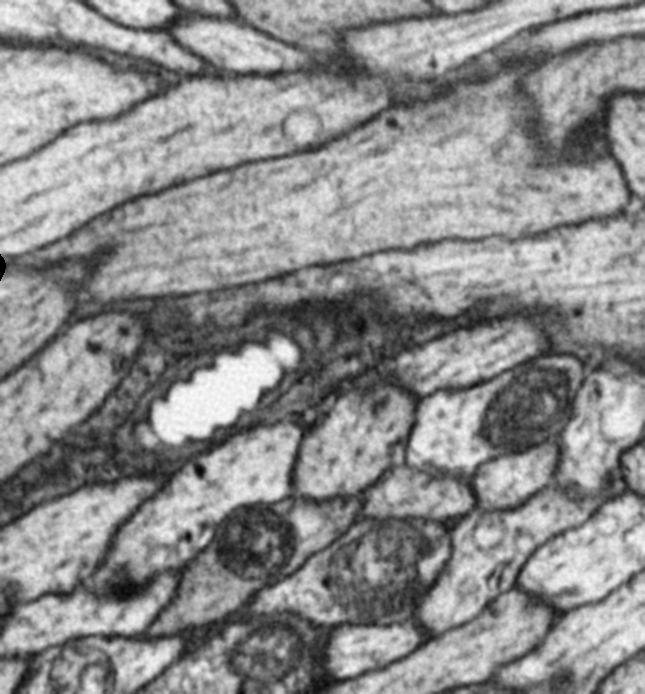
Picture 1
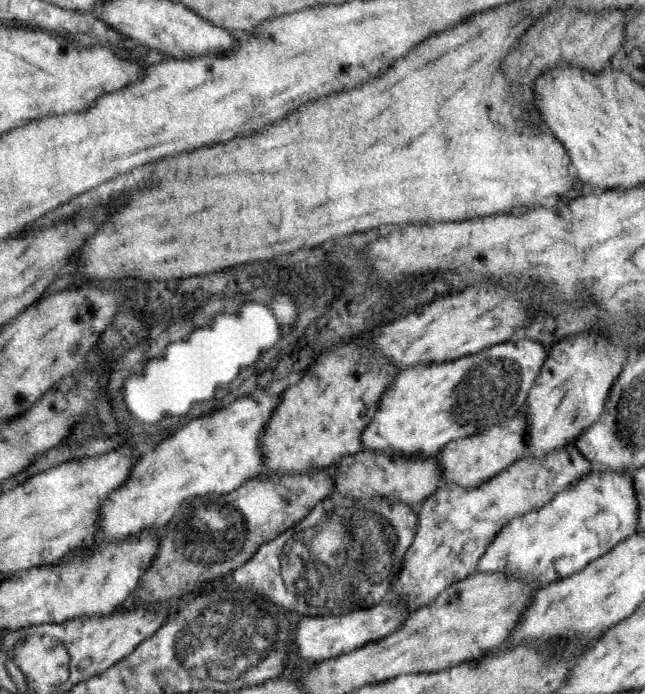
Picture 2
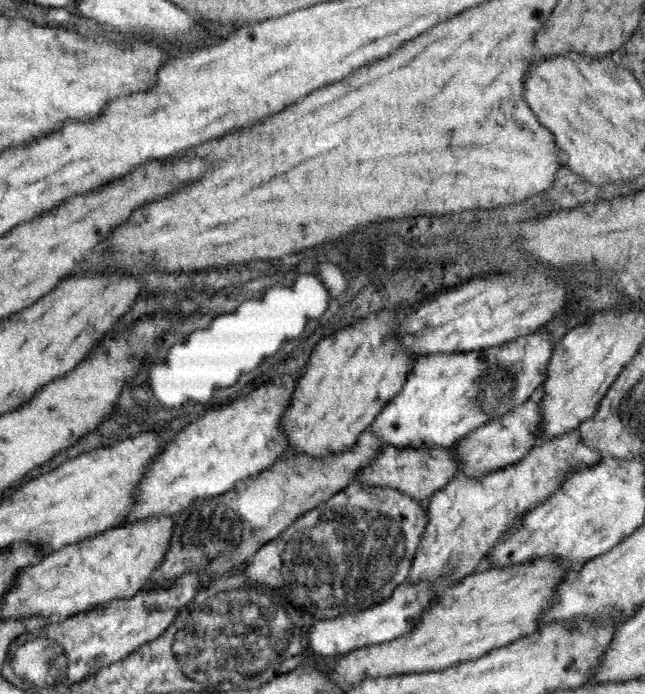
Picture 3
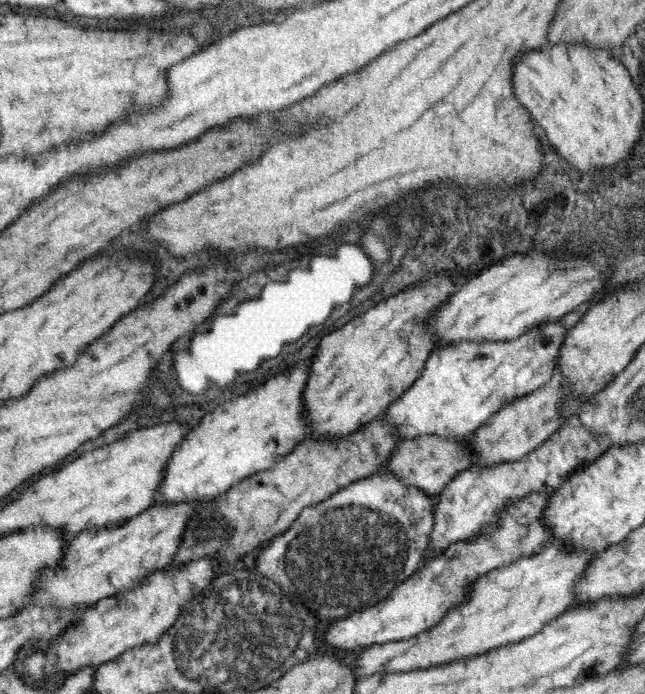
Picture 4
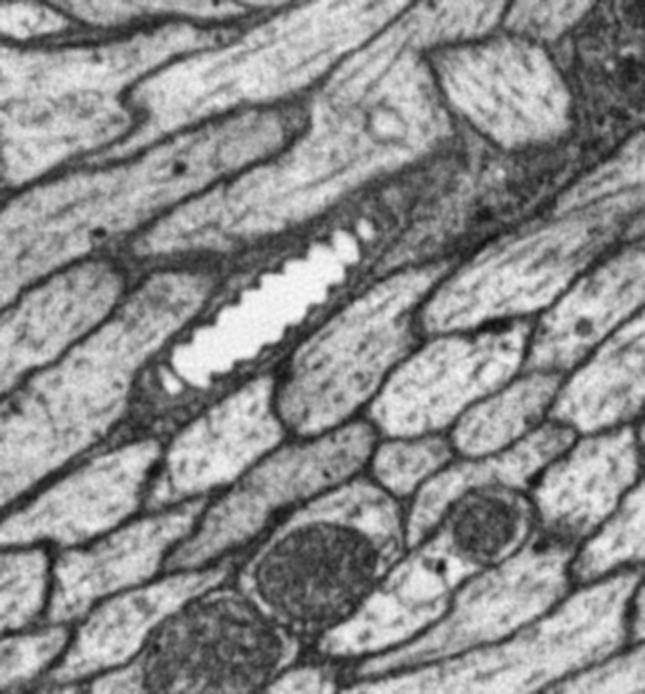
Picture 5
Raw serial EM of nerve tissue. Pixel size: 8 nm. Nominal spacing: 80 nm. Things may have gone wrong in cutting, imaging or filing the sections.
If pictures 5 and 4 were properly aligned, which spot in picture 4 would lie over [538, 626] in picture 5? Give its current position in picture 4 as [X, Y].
[569, 621]

